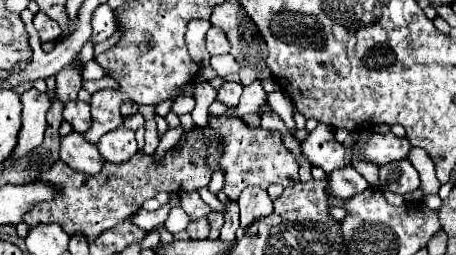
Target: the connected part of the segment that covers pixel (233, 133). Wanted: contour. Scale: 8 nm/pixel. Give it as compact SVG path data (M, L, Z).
M209 117L209 127L213 127L223 137L223 157L221 169L225 171L225 187L223 193L229 199L237 199L239 193L249 187L257 185L267 189L273 183L281 183L283 187L291 187L299 181L299 165L295 157L285 149L279 131L265 131L261 127L251 129L241 119L235 117Z

